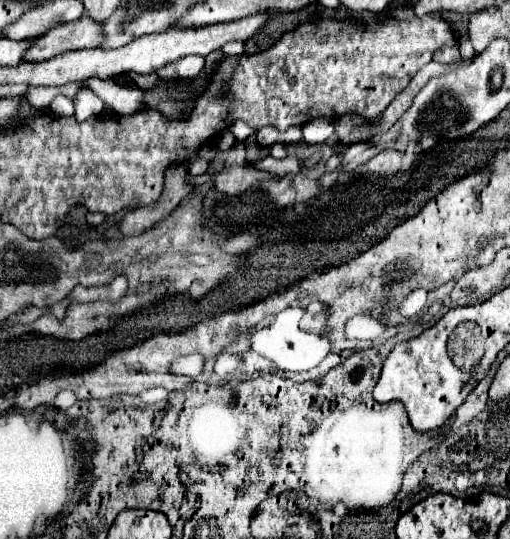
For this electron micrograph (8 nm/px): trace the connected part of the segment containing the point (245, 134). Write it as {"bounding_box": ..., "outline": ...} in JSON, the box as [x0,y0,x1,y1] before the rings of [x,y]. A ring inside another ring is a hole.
{"bounding_box":[230,121,254,141],"outline":[[[234,121],[234,125],[230,127],[230,131],[234,133],[234,137],[238,139],[238,141],[244,141],[244,139],[248,139],[252,133],[254,133],[254,129],[252,127],[248,127],[244,121]]]}

